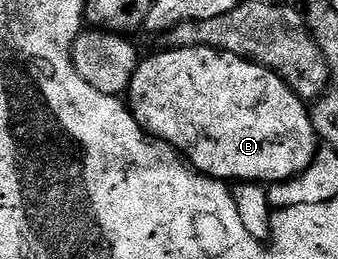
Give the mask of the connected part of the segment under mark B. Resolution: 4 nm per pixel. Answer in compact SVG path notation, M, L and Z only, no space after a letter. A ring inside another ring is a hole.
M168 49L163 52L156 53L153 57L145 56L141 60L140 64L136 66L136 73L132 77L132 84L128 86L126 94L126 104L131 109L134 119L144 128L145 133L155 137L157 141L165 141L167 145L171 145L177 154L187 158L196 172L202 173L214 181L225 183L288 181L291 177L299 178L300 173L306 171L306 167L310 167L318 148L316 129L312 125L312 114L309 106L300 100L300 96L277 73L261 65L256 65L252 61L242 59L238 55L230 55L217 49Z

